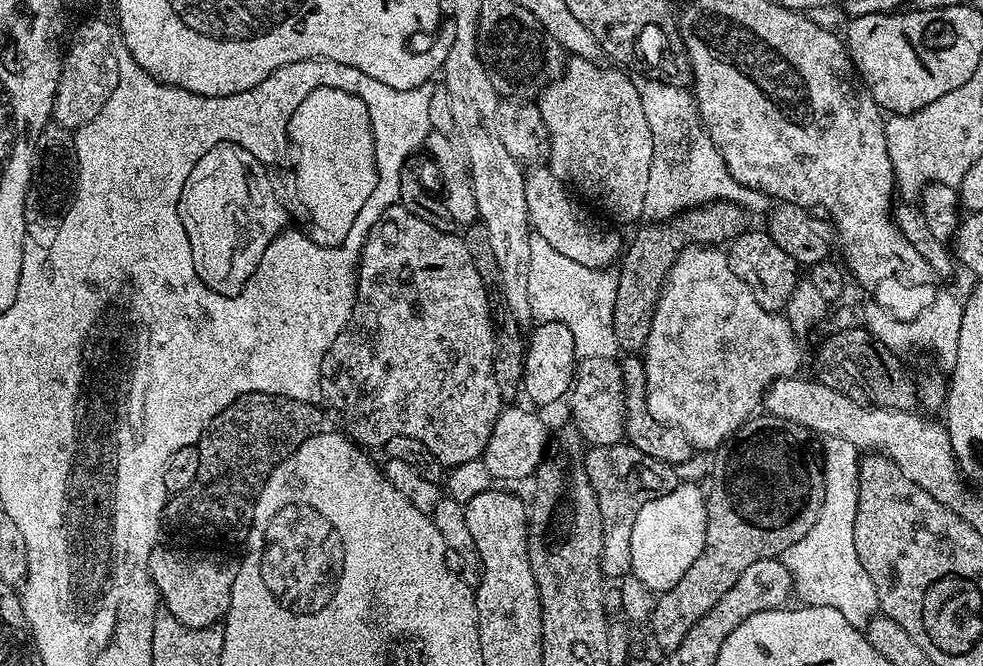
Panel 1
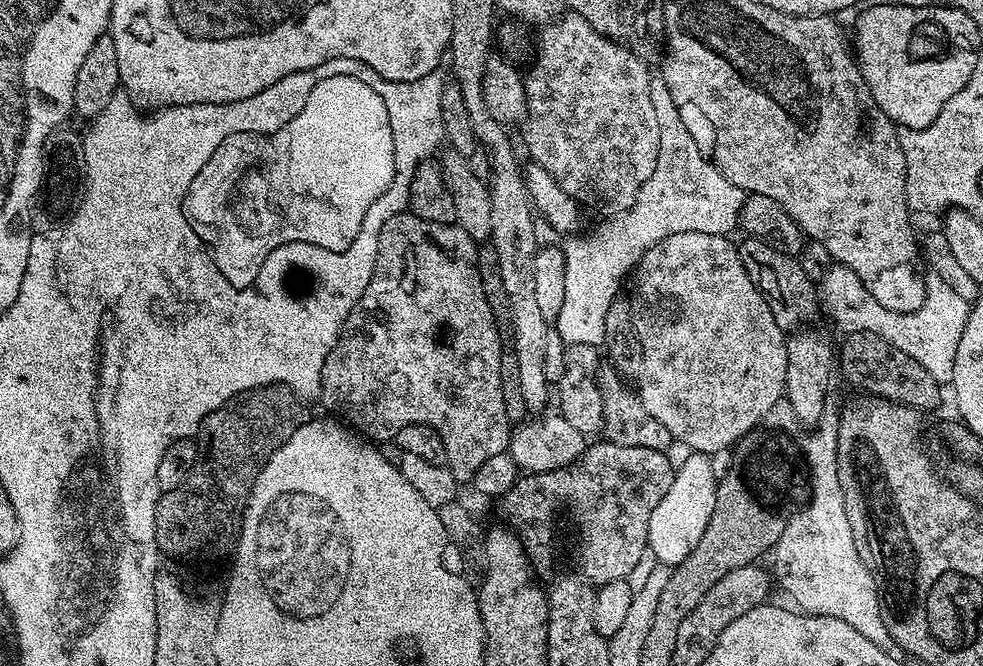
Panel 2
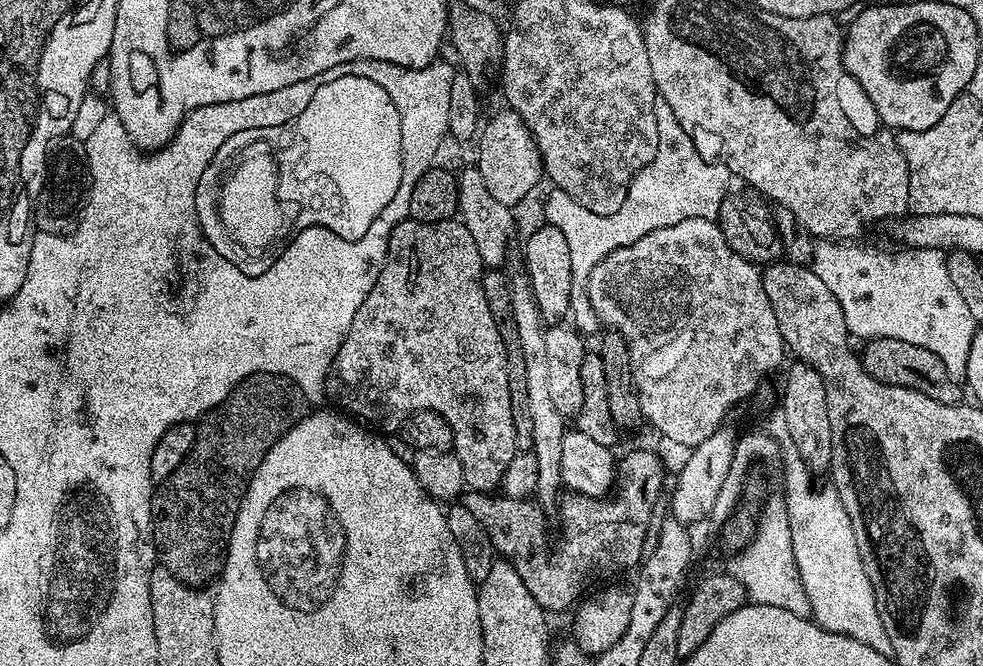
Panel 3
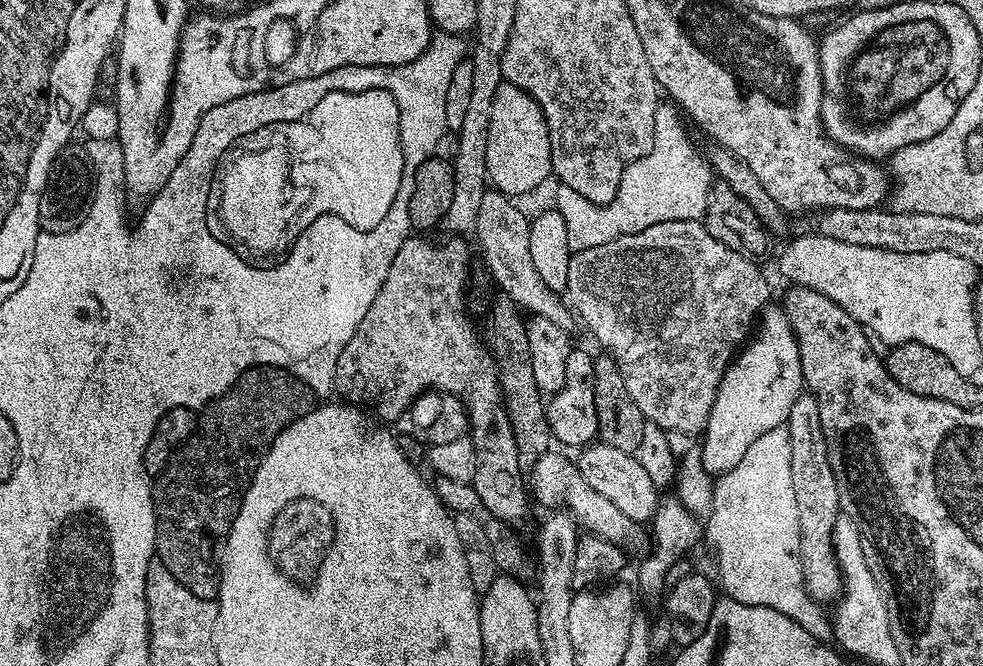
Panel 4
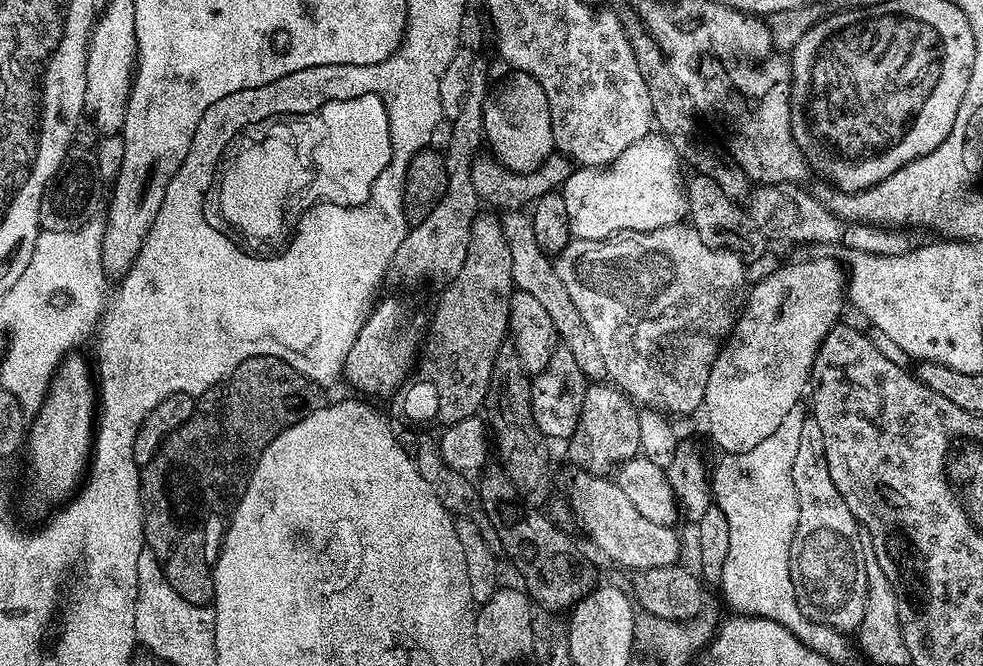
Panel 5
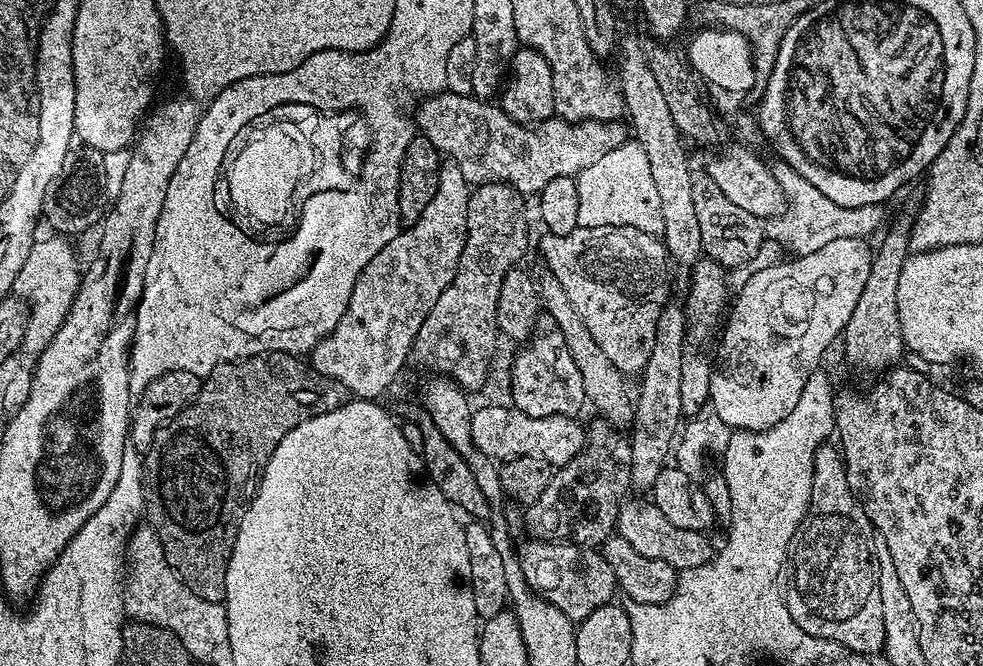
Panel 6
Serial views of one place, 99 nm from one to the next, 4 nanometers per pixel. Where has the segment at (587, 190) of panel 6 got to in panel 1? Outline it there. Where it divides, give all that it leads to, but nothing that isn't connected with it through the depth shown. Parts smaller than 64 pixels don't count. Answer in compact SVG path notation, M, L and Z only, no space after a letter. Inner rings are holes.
M640 78L636 80L636 89L638 98L642 98L642 110L654 138L654 158L650 162L650 182L646 182L644 207L644 216L649 221L669 220L689 208L702 208L715 200L739 204L748 214L769 211L770 197L766 193L742 186L742 182L730 174L722 154L700 122L693 93L687 87ZM530 234L530 306L537 321L562 322L570 334L574 334L576 355L586 358L613 359L618 352L618 341L614 338L614 298L616 276L608 270L582 266L565 258L542 238L542 234Z

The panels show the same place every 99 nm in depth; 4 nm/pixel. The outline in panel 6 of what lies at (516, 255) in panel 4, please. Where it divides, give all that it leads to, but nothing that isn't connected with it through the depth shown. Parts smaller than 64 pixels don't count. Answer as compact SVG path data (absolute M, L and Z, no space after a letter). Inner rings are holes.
M547 270L541 272L541 276L537 275L534 281L536 290L540 293L543 311L550 318L554 318L554 322L558 322L558 330L562 330L562 338L566 338L566 350L570 350L570 358L574 358L574 363L578 365L578 374L582 374L582 390L585 401L589 405L593 404L600 411L597 413L613 428L627 429L632 423L634 400L630 392L628 396L628 388L624 385L625 373L619 372L614 366L614 362L610 362L610 358L606 358L602 346L598 346L598 342L594 342L590 330L586 330L586 322L582 322L582 318L578 318L578 310L574 310L574 306L570 306L570 298L566 298L566 290L562 290L562 286L558 286L558 280Z

